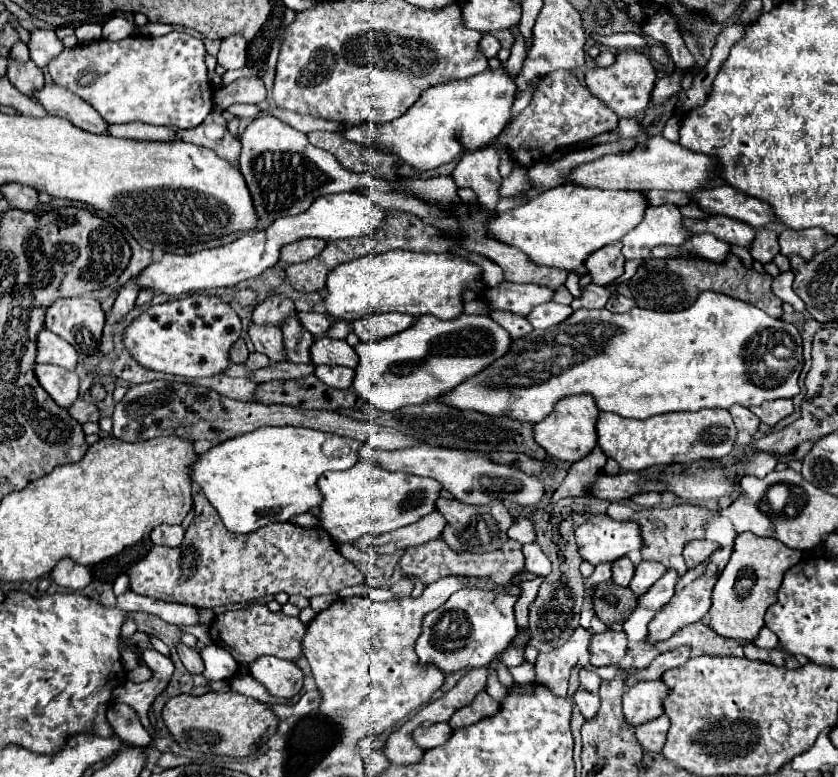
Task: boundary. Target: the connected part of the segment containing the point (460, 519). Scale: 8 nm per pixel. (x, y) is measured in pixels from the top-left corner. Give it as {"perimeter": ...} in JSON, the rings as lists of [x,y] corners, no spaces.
{"perimeter":[[[437,498],[435,508],[447,520],[445,530],[441,534],[441,540],[455,552],[491,552],[491,550],[501,548],[509,540],[507,530],[513,524],[513,516],[509,514],[509,510],[505,508],[503,502],[489,502],[485,506],[471,506],[471,504],[459,502],[455,498],[451,498],[451,500]]]}

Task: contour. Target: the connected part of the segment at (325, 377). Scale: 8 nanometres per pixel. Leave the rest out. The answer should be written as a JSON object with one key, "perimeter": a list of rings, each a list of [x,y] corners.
{"perimeter":[[[317,366],[315,376],[331,388],[349,388],[353,382],[353,370],[343,366]]]}

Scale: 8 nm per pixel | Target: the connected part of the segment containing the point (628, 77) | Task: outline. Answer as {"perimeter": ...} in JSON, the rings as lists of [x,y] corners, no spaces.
{"perimeter":[[[635,50],[621,52],[617,56],[617,62],[609,68],[591,68],[585,74],[587,90],[595,98],[605,102],[605,106],[609,106],[619,118],[635,118],[643,114],[643,110],[649,104],[653,84],[655,84],[655,68],[649,64],[649,58],[645,54]]]}

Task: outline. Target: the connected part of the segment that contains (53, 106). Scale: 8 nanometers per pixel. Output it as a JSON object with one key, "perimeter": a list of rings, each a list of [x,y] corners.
{"perimeter":[[[51,84],[51,86],[43,86],[41,90],[37,90],[35,98],[43,104],[43,108],[51,116],[65,118],[77,128],[87,130],[87,132],[107,134],[109,124],[97,114],[97,110],[93,110],[83,98],[77,98],[73,92],[57,84]]]}

